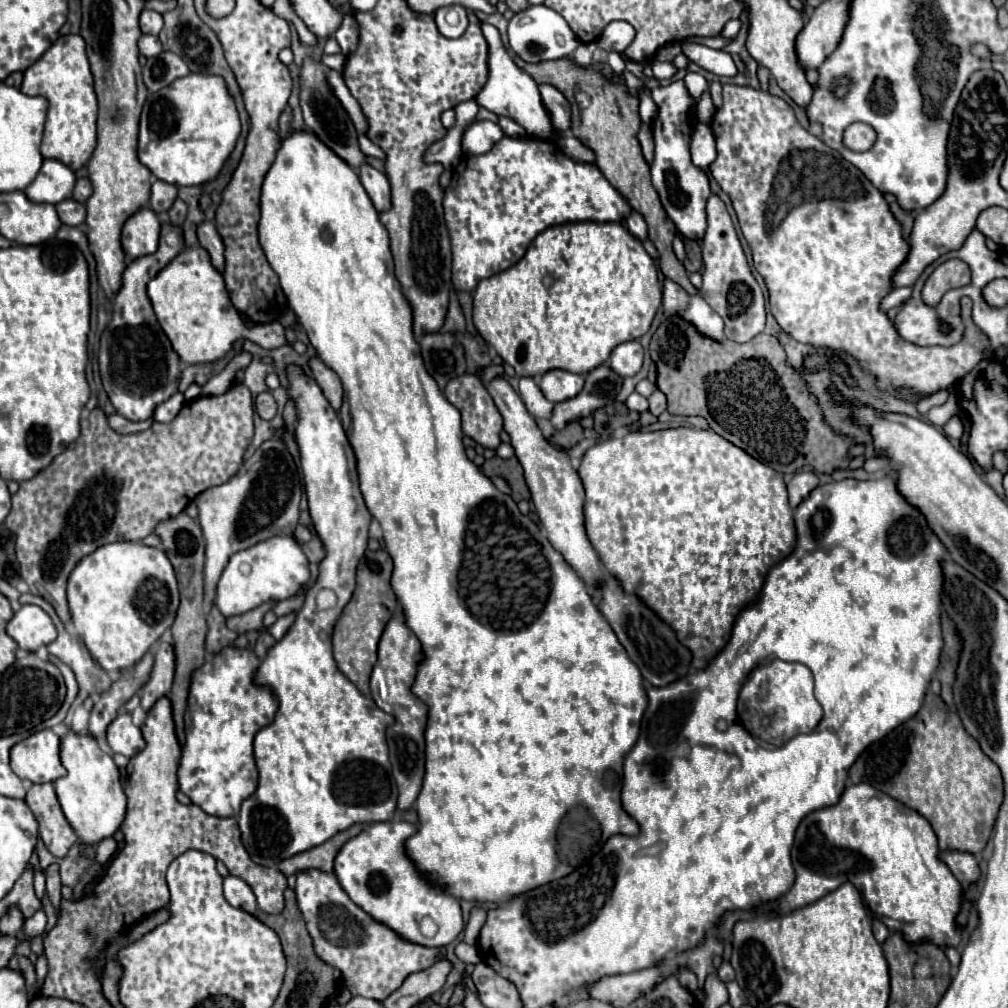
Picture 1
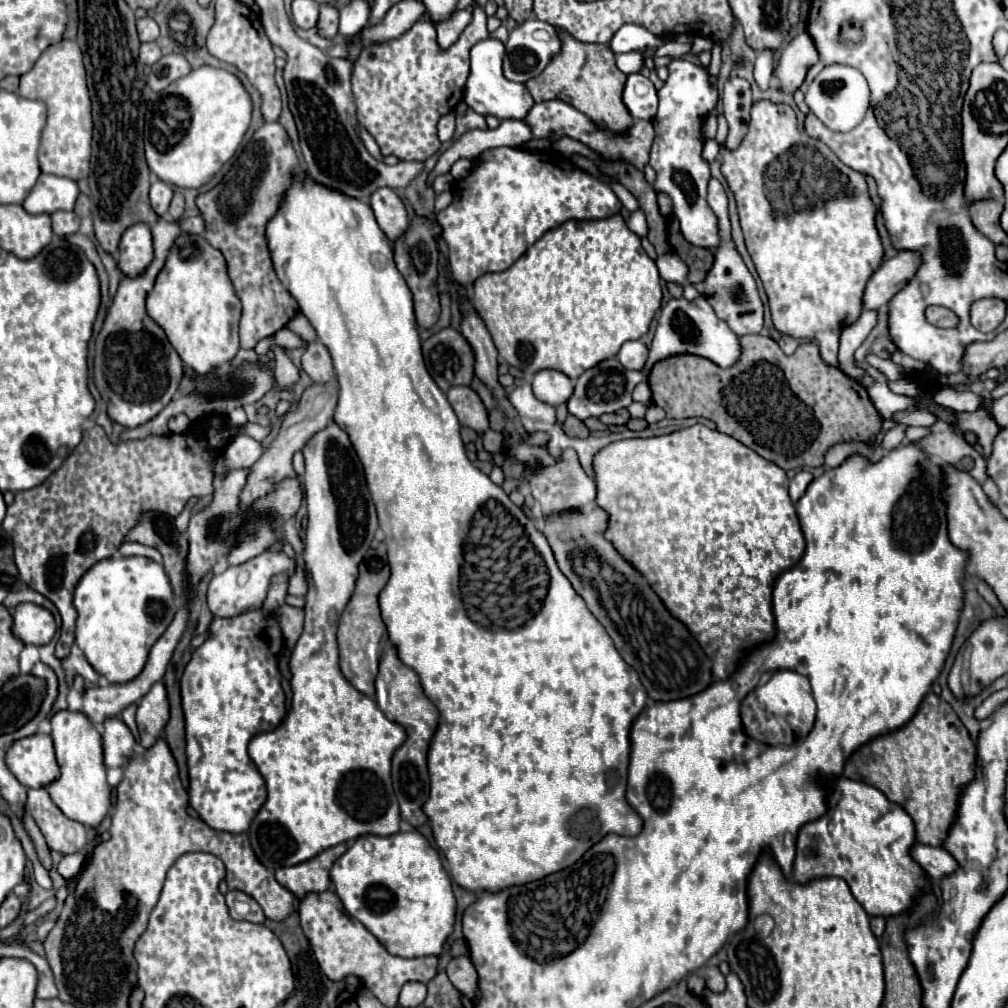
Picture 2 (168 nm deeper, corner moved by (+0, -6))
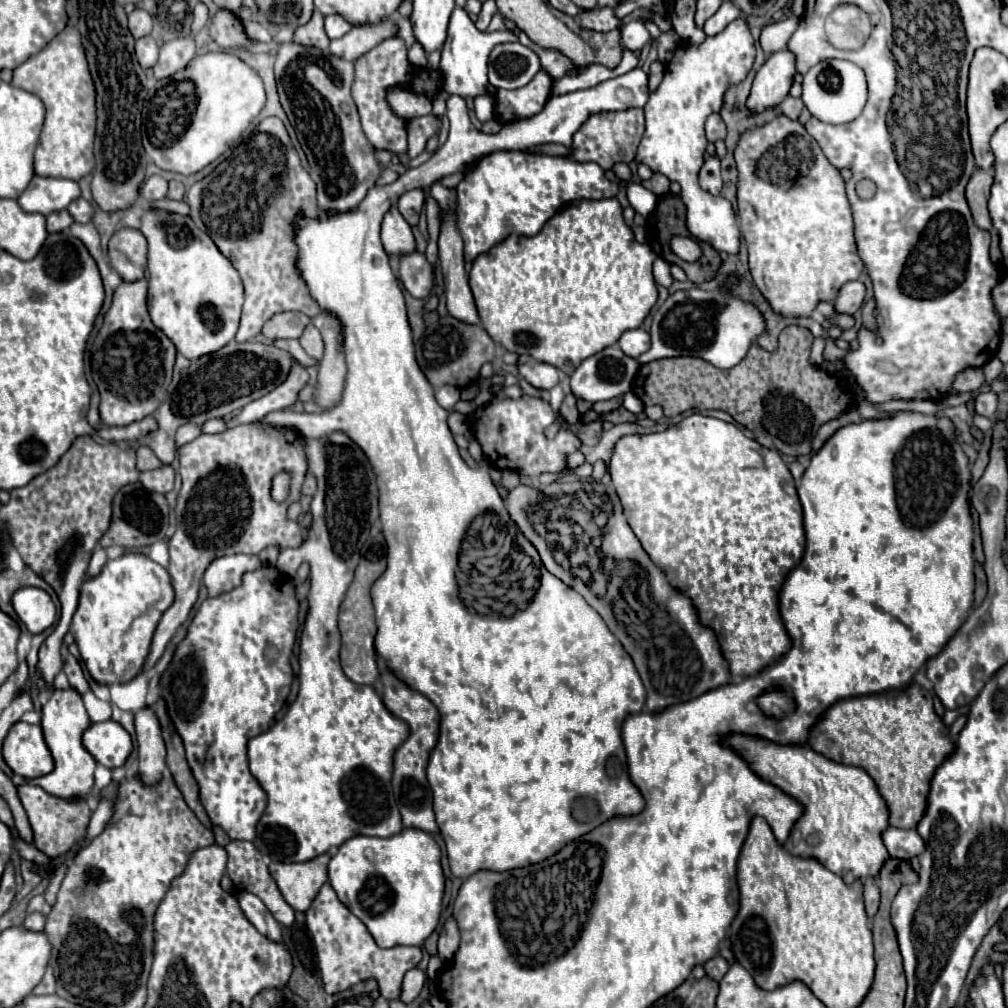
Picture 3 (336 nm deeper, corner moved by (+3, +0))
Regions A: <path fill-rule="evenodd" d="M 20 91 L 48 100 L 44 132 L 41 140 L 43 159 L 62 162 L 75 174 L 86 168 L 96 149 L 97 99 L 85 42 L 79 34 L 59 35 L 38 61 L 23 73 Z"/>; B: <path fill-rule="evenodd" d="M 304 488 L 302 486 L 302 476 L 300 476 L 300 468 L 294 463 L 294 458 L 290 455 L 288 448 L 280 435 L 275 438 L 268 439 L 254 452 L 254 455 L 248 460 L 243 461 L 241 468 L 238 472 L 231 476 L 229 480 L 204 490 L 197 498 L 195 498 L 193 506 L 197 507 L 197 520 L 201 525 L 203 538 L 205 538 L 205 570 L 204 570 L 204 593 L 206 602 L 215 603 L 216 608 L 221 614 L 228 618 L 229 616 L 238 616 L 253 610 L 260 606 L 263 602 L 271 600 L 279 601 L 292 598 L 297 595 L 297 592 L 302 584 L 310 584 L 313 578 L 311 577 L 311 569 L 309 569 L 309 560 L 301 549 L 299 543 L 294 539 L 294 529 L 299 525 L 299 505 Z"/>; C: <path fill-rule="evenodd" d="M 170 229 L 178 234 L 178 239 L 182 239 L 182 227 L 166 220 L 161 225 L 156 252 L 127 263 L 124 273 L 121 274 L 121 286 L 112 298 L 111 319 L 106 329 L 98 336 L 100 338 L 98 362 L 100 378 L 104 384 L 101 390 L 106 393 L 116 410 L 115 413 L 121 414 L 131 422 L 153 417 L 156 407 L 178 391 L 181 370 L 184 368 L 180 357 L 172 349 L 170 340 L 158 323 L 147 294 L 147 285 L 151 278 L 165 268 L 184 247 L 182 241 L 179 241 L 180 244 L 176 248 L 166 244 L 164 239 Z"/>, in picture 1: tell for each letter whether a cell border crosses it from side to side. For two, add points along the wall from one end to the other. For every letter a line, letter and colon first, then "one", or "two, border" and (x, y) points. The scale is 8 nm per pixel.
A: one
B: two, border (292, 536), (276, 535), (236, 551), (228, 559), (219, 575), (215, 585), (213, 601)
C: one

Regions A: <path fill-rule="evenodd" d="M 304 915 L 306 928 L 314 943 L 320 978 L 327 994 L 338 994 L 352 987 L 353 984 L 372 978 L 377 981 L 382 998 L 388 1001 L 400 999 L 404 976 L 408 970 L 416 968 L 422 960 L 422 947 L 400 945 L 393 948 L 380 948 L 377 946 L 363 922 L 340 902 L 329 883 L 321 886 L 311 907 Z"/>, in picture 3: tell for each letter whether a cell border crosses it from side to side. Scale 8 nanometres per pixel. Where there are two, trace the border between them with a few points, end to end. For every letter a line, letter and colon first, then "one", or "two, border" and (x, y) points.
A: one

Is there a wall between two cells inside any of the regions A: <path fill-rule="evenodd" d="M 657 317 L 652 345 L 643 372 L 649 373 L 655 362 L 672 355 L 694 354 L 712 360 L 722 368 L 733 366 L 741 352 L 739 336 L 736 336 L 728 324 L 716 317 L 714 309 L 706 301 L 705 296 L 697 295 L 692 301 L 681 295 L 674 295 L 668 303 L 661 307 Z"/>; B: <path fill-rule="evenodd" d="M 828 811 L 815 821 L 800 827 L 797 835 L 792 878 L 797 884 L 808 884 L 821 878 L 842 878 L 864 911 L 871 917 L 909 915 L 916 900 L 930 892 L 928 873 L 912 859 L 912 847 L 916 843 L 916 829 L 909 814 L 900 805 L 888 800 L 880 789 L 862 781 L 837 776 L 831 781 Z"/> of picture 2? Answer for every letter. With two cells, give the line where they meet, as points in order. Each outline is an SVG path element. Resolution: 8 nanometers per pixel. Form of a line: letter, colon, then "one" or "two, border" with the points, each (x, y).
A: one
B: one

